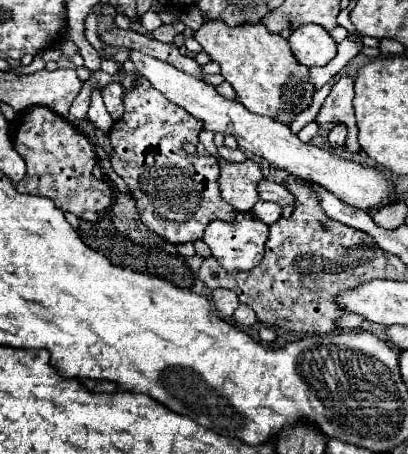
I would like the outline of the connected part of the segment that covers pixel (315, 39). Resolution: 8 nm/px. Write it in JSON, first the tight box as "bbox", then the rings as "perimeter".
{"bbox":[289,25,337,67],"perimeter":[[[303,25],[295,29],[289,37],[289,43],[297,61],[307,67],[327,65],[337,55],[337,43],[329,31],[317,25]]]}

